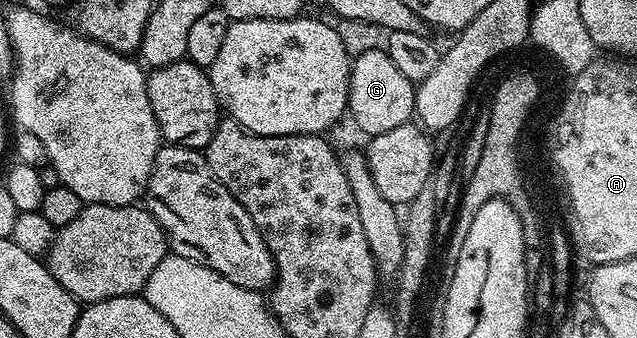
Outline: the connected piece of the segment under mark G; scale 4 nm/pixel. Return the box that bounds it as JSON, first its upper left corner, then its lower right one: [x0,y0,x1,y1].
[348,47,416,137]

